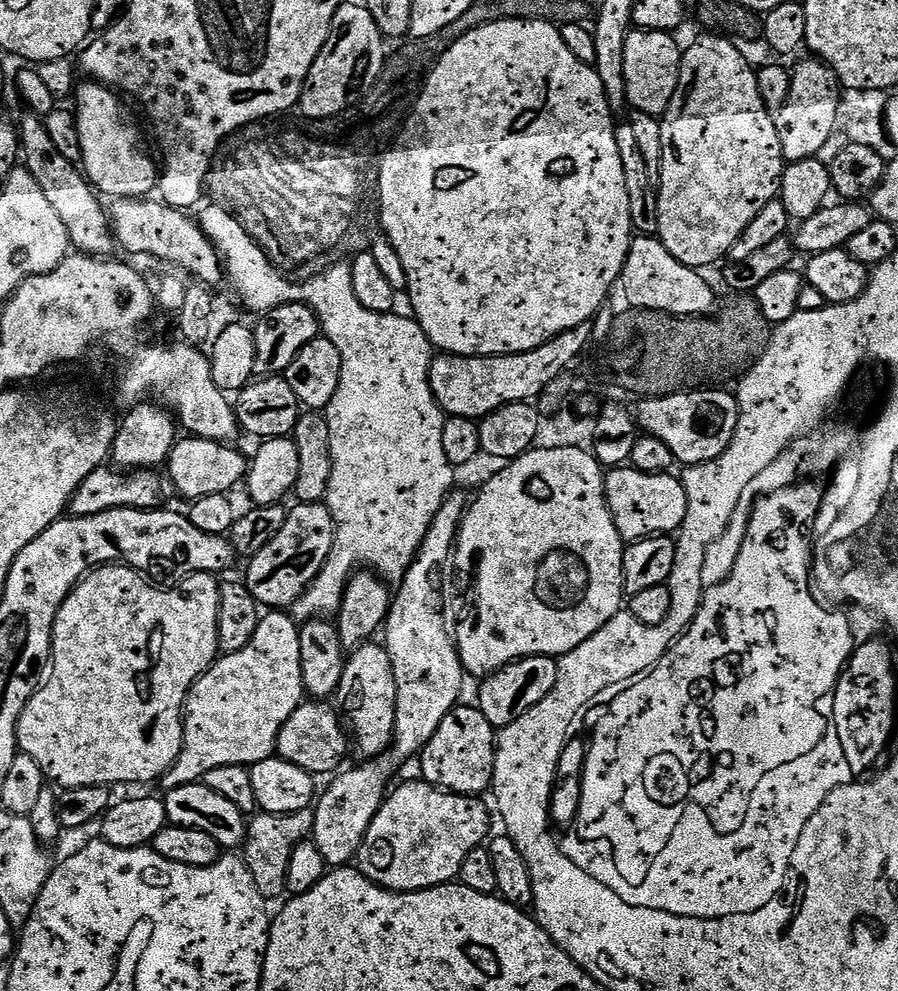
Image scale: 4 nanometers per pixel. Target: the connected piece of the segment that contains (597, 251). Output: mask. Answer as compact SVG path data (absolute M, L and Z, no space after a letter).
M499 20L471 28L442 56L444 62L432 76L416 115L407 128L399 131L380 161L380 171L384 173L380 226L394 250L398 250L402 266L406 266L406 291L414 304L415 320L430 338L433 349L454 356L509 356L511 352L529 352L574 326L589 323L605 307L604 299L623 277L634 229L622 154L618 154L614 113L595 67L574 58L570 46L562 42L560 28L547 20Z

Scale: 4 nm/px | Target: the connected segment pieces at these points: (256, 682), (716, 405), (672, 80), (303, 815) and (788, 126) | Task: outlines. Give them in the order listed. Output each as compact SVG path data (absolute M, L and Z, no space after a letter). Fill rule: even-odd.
M265 611L258 622L258 630L254 630L254 638L250 638L242 650L221 655L189 690L184 706L184 745L178 758L164 773L163 787L177 788L203 781L204 775L210 770L218 770L218 766L251 766L262 762L276 752L276 739L286 718L290 718L305 700L300 624L287 611Z
M708 386L703 390L689 390L687 392L675 392L669 396L650 396L639 401L640 409L635 409L634 415L639 427L649 436L657 436L674 454L676 464L691 466L693 464L705 464L717 458L730 446L730 442L736 433L740 407L735 395L731 391L719 392L719 387Z
M643 30L629 32L626 38L626 94L628 95L628 104L635 111L660 118L670 106L670 102L674 98L674 90L678 86L682 55L681 45L676 45L676 38L671 32L646 32Z
M307 808L294 814L260 812L247 821L248 835L242 849L242 859L254 878L254 886L258 886L266 898L285 895L286 866L290 866L290 854L294 854L294 846L311 837L315 817L315 811Z
M801 59L801 64L791 69L790 98L786 98L786 106L782 106L782 110L774 116L782 150L785 154L790 153L792 160L819 157L822 146L826 146L826 142L830 142L838 132L841 93L837 78L823 60L807 59ZM792 148L796 149L792 152Z

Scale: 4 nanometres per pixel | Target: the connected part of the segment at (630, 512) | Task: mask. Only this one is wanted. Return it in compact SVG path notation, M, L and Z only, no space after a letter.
M621 466L611 469L604 477L604 497L608 503L610 514L614 518L614 526L618 534L626 542L644 540L647 536L666 536L679 533L686 518L686 490L683 479L679 475L659 472L646 474L631 466Z

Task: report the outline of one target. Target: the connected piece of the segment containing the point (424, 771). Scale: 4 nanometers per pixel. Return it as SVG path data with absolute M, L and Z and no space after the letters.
M467 702L452 708L446 718L442 718L442 726L434 730L434 738L420 753L418 763L420 763L419 775L428 784L433 784L435 788L442 788L445 792L456 792L460 796L480 796L487 793L492 786L494 770L496 769L496 745L498 743L497 729L492 727L490 722L486 722L486 714L478 706L472 708Z

